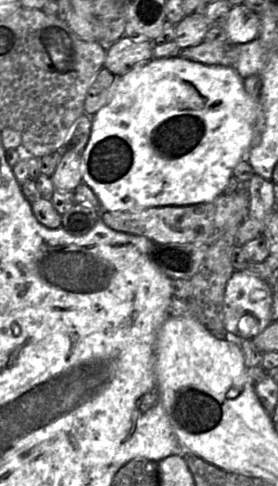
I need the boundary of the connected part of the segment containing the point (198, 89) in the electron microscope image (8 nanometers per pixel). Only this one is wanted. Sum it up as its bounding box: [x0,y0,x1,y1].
[80,57,259,212]

